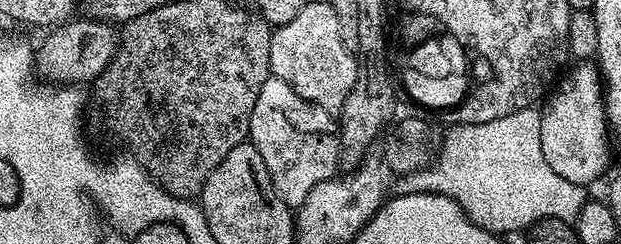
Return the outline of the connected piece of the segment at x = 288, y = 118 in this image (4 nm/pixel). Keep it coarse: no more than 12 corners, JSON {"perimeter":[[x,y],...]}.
{"perimeter":[[270,77],[249,139],[300,207],[342,166],[330,112]]}

